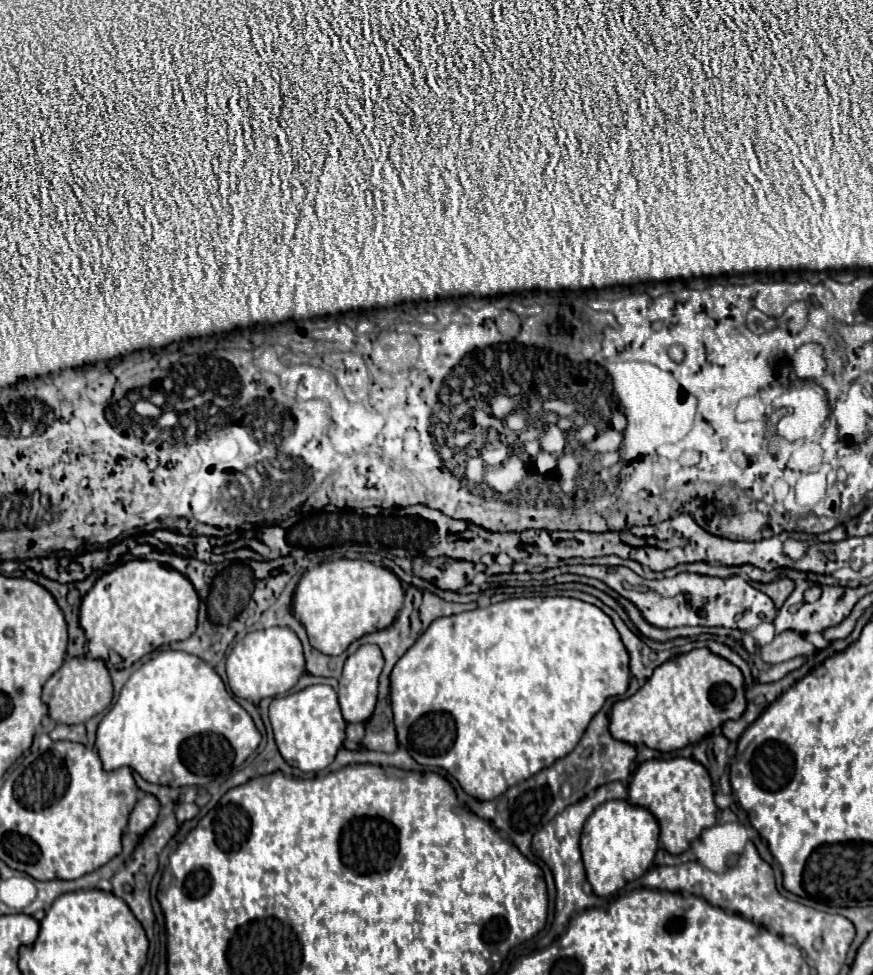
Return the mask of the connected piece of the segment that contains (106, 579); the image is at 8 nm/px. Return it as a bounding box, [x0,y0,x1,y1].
[81,560,199,664]

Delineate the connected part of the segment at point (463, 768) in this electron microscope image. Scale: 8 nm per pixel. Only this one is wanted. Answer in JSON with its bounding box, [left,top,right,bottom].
[391,596,629,800]

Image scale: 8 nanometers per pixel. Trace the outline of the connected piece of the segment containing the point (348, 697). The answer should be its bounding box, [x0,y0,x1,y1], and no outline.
[337,644,383,722]

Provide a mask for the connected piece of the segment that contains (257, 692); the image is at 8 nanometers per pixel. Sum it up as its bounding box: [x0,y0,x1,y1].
[227,626,305,704]

